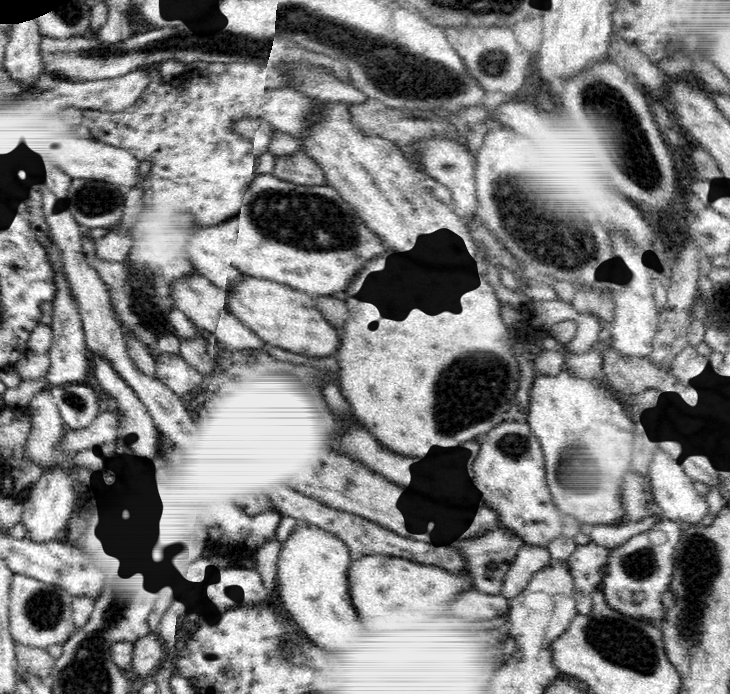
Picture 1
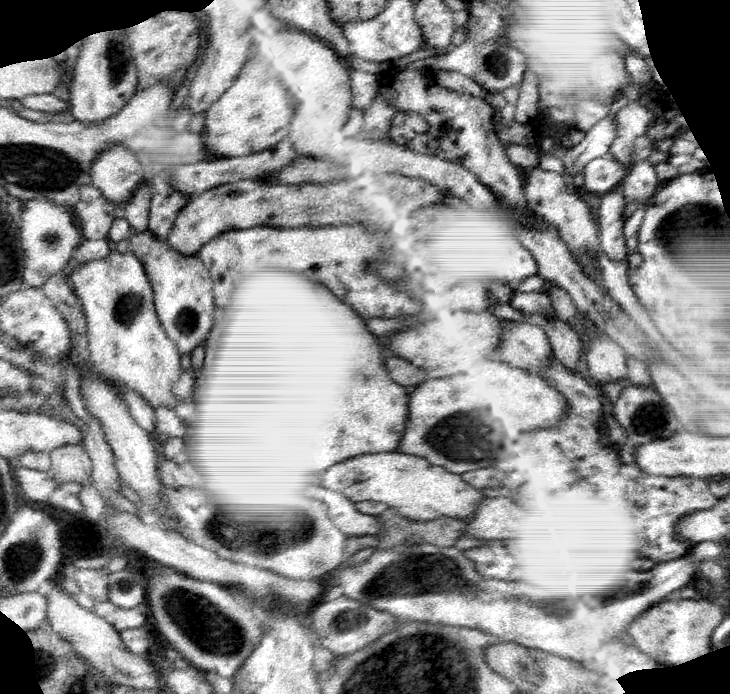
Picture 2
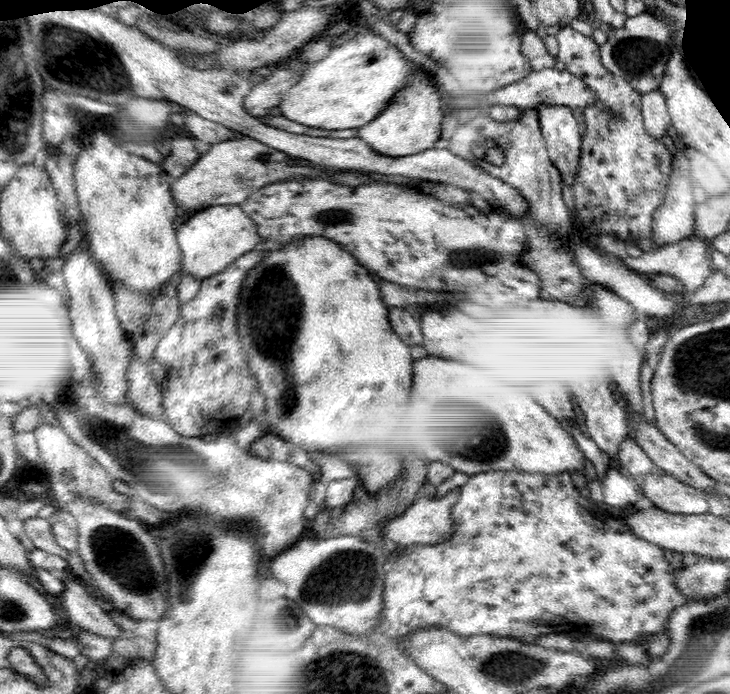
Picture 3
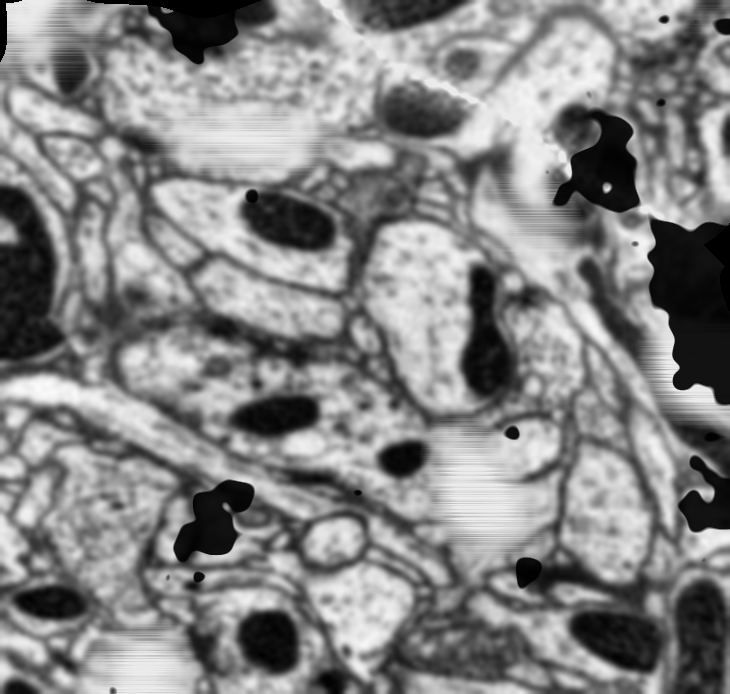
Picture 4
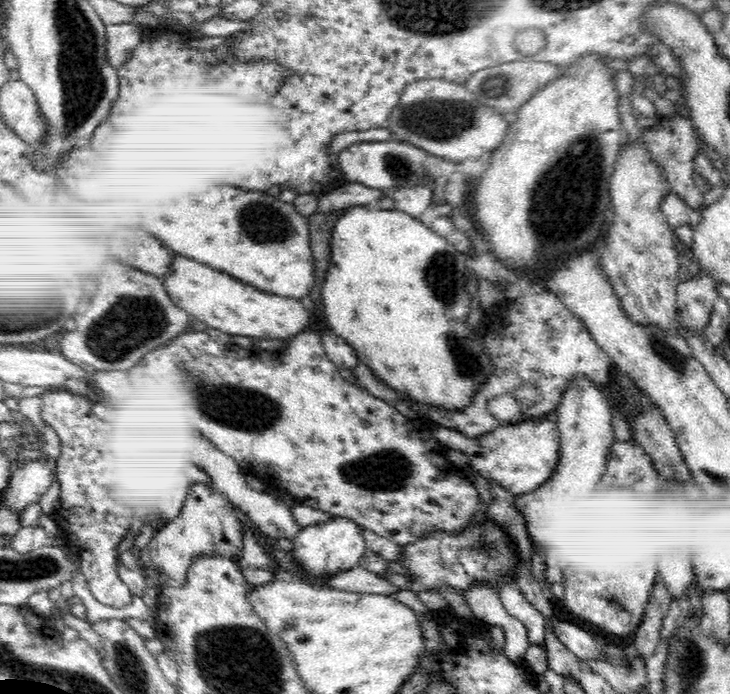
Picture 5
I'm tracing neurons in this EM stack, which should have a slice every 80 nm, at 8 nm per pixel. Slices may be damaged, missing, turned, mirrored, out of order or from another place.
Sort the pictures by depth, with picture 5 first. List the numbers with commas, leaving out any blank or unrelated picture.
5, 4, 3, 2, 1

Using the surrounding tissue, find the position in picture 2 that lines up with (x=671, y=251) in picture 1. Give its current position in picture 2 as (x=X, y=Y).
(x=150, y=559)

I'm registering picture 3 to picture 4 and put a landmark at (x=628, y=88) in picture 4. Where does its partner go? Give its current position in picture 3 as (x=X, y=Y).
(x=139, y=631)

